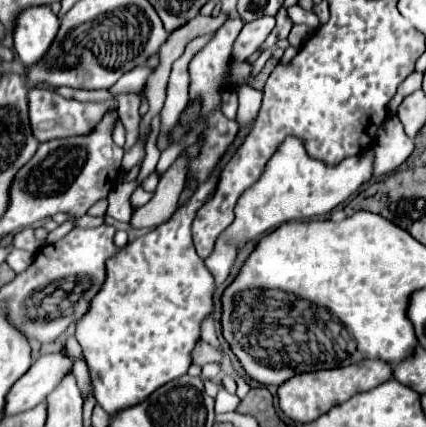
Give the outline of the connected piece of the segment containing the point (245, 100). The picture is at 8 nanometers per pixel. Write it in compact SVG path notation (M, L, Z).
M249 85L239 87L239 111L237 111L239 125L245 125L257 117L259 107L261 107L261 99L263 99L261 91L257 91Z

